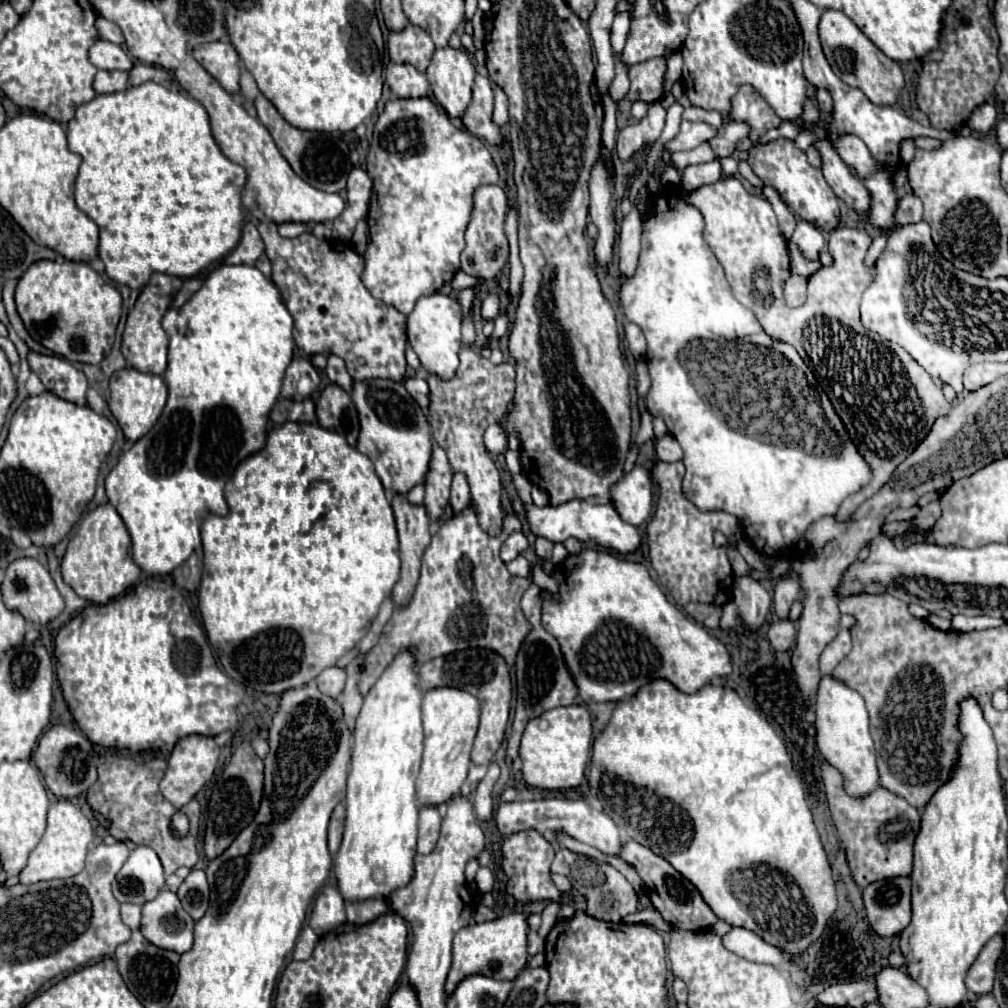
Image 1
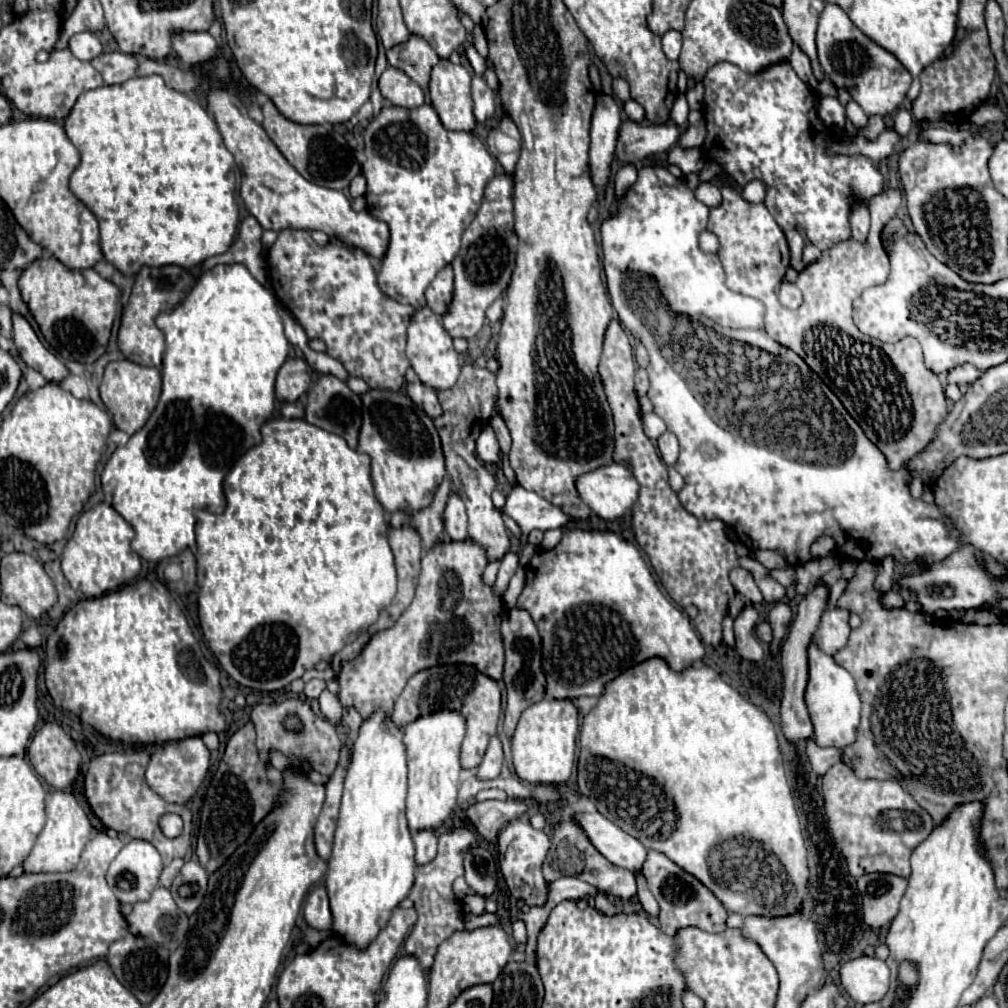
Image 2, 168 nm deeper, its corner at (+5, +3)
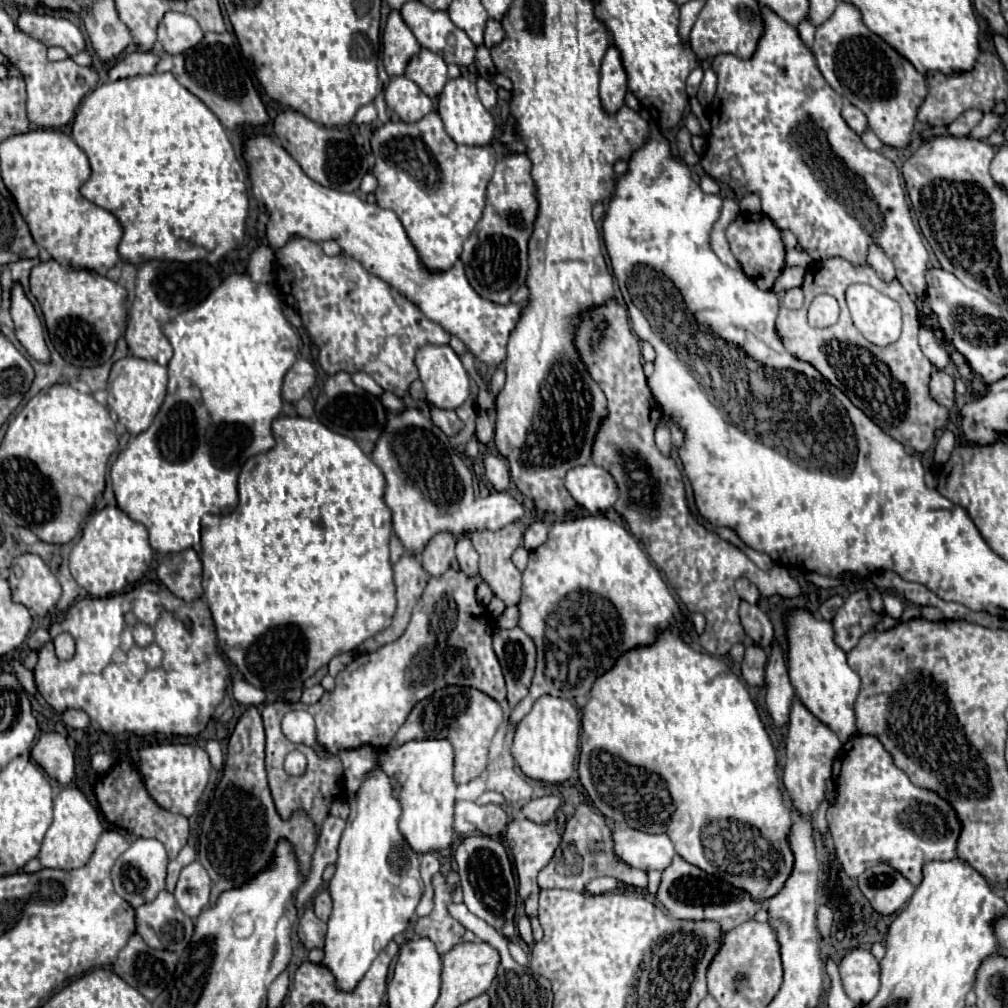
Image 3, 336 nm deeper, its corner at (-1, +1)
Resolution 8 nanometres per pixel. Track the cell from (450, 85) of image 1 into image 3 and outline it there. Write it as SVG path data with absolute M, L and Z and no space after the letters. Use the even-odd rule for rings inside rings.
M466 77L450 79L440 95L438 101L438 115L442 117L446 133L460 145L478 145L478 147L488 147L496 141L496 123L490 111L484 109L480 103L480 97L476 93L476 85L468 81Z

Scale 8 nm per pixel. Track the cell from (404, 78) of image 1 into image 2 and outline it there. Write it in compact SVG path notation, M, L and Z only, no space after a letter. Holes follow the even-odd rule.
M388 67L380 77L380 91L392 105L414 109L424 103L424 91L404 71Z

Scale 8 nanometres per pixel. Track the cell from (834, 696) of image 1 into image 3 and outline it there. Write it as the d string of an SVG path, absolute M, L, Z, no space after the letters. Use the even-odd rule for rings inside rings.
M790 609L786 613L786 639L788 639L788 675L790 683L796 691L798 701L820 721L824 721L836 735L844 741L856 733L856 719L852 713L852 705L860 691L860 677L854 673L846 661L846 651L842 651L834 641L834 629L830 621L816 619L808 609Z

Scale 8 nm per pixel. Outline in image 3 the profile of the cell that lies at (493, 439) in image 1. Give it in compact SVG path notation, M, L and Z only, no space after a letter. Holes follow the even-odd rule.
M486 455L486 479L494 491L506 491L510 485L510 473L504 465L504 459L498 455Z

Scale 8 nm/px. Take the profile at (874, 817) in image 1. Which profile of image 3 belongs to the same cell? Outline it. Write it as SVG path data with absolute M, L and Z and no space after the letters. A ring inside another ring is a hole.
M852 735L834 759L832 781L838 797L826 817L838 861L850 879L864 873L868 863L888 863L918 887L926 863L956 857L956 843L962 833L956 811L938 793L914 785L896 767L878 737Z

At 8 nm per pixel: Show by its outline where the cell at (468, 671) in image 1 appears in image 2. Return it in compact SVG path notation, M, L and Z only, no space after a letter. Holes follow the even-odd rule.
M436 665L418 671L408 679L406 689L398 697L394 705L392 719L398 723L398 727L404 727L410 723L410 719L418 719L418 715L428 715L430 711L438 711L442 707L450 709L460 709L466 717L466 737L462 741L462 753L460 753L460 763L464 769L474 769L480 765L490 737L496 733L498 717L500 717L500 687L498 683L478 671L474 665Z

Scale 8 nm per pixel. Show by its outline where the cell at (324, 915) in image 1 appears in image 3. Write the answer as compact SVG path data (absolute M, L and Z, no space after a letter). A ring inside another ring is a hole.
M324 889L314 897L314 913L320 921L328 921L330 911L332 911L332 899L330 899L330 893Z

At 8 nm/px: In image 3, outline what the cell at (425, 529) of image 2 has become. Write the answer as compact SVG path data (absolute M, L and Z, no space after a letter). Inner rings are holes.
M438 533L422 553L422 561L420 561L422 567L432 577L440 577L444 571L452 567L456 559L454 547L456 547L456 539L450 533Z

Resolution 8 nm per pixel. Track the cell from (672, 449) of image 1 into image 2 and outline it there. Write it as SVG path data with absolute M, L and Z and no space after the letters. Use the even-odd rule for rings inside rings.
M666 431L658 437L656 441L656 447L660 451L660 457L662 461L668 465L668 467L674 467L676 465L676 459L678 459L678 439L674 433Z

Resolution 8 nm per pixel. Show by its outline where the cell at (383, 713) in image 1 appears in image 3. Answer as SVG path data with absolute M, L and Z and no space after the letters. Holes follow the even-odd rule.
M376 767L356 793L342 833L336 873L328 883L334 907L328 919L320 965L332 973L338 991L352 993L356 989L384 947L404 935L422 897L422 893L418 893L418 887L422 887L418 855L406 845L398 831L400 801L392 797L392 793L390 777Z

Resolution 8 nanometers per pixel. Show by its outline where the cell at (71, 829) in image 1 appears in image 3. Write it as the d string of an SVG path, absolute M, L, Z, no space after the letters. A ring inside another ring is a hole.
M64 787L54 799L54 821L46 831L46 837L38 855L42 867L78 869L86 865L102 831L104 829L98 819L98 811L88 803L84 793L78 787Z

